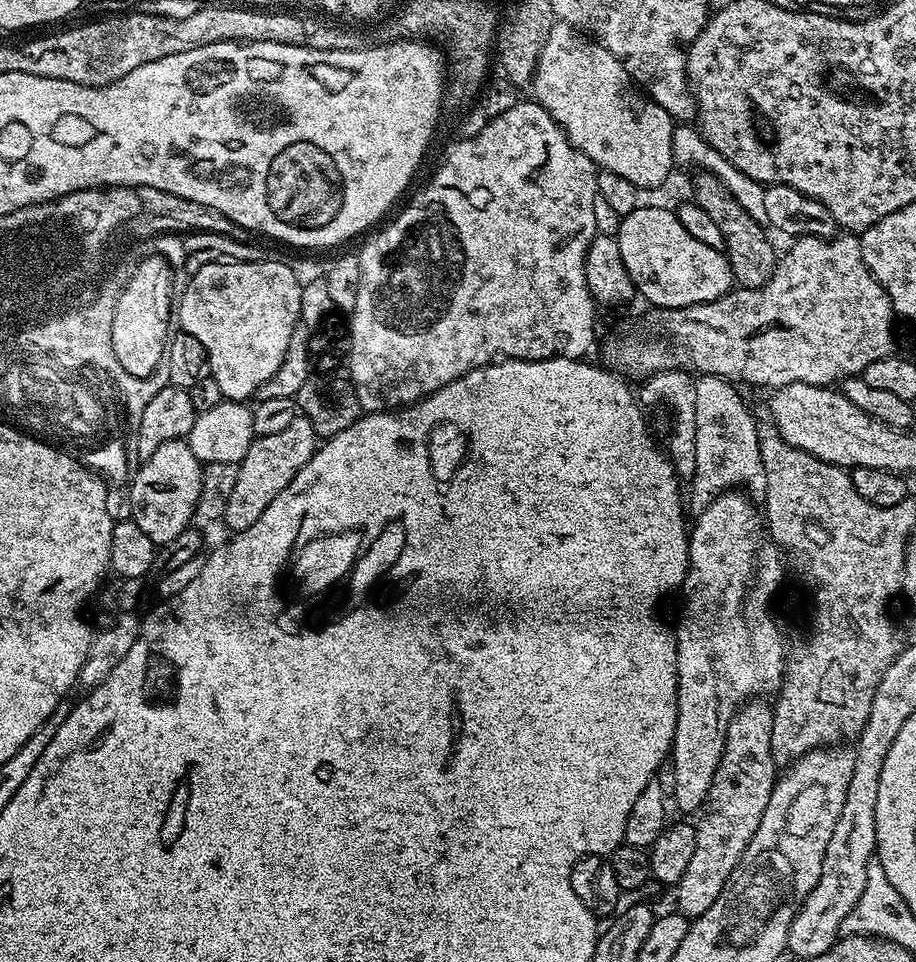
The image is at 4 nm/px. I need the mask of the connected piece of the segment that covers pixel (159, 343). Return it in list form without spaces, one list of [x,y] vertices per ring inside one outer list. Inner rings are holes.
[[[148,256],[140,265],[133,267],[127,275],[127,279],[124,281],[123,288],[118,294],[117,304],[110,308],[110,315],[113,318],[113,342],[115,357],[120,359],[120,363],[124,364],[124,367],[129,367],[133,371],[133,374],[137,378],[144,378],[146,375],[153,372],[154,366],[162,363],[166,360],[166,349],[168,346],[170,327],[168,328],[168,311],[174,308],[174,292],[172,296],[172,268],[163,260],[160,256]]]

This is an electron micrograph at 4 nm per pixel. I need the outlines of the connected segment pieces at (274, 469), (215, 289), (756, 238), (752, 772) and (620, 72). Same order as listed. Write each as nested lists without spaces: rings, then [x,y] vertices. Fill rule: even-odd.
[[[299,414],[294,422],[290,422],[290,426],[278,430],[278,434],[256,436],[250,450],[246,450],[244,459],[239,463],[238,478],[226,502],[223,527],[228,527],[227,531],[235,534],[246,530],[246,526],[254,526],[254,522],[258,522],[258,517],[262,515],[262,510],[266,510],[266,506],[270,506],[270,502],[274,502],[274,498],[278,498],[278,494],[286,490],[294,474],[298,474],[298,470],[302,470],[302,466],[310,462],[317,447],[318,437],[314,426],[310,426],[305,416]]]
[[[265,258],[260,261],[238,261],[219,262],[206,266],[202,266],[196,273],[187,277],[188,285],[184,288],[184,293],[178,296],[178,312],[180,308],[180,324],[179,331],[186,334],[194,334],[194,338],[198,338],[198,342],[202,342],[202,346],[208,355],[207,371],[218,382],[218,390],[222,390],[225,400],[247,401],[249,398],[255,397],[256,391],[262,386],[262,382],[266,382],[270,378],[274,378],[274,370],[278,370],[278,366],[282,366],[282,358],[286,358],[286,350],[290,344],[290,334],[298,327],[296,320],[300,316],[300,308],[302,308],[301,293],[302,287],[292,273],[291,263],[283,264],[280,260],[271,260]]]
[[[703,170],[695,173],[696,181],[692,188],[696,191],[694,203],[702,206],[710,219],[722,230],[724,239],[723,251],[728,257],[728,265],[732,267],[732,279],[741,288],[760,288],[774,274],[778,263],[778,251],[768,241],[764,233],[765,225],[759,220],[750,218],[750,214],[742,208],[732,195],[728,193],[728,187],[718,177]]]
[[[752,698],[737,708],[728,723],[722,758],[718,762],[718,770],[712,776],[708,799],[702,808],[704,817],[700,824],[695,825],[694,854],[690,857],[690,866],[686,866],[686,874],[682,874],[682,878],[674,885],[677,904],[675,907],[689,918],[706,914],[706,910],[714,906],[718,894],[722,894],[722,886],[726,886],[734,866],[738,866],[738,858],[742,858],[746,846],[750,846],[750,838],[754,838],[754,830],[758,830],[762,814],[766,814],[766,802],[770,802],[770,794],[778,779],[778,765],[774,762],[770,750],[772,709],[773,705],[767,699]]]
[[[556,22],[542,46],[540,57],[530,83],[535,103],[542,105],[568,136],[573,148],[582,150],[597,169],[622,174],[622,178],[634,182],[641,190],[656,188],[674,169],[672,150],[672,116],[662,110],[643,91],[634,89],[634,81],[619,60],[610,50],[606,50],[595,39],[575,29],[570,24]]]

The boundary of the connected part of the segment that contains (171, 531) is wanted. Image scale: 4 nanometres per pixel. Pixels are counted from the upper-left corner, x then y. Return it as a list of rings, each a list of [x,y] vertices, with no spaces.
[[[187,439],[166,442],[166,446],[158,446],[158,450],[154,450],[154,454],[150,454],[150,458],[141,463],[136,474],[130,480],[130,483],[132,482],[132,493],[130,492],[131,519],[135,520],[138,526],[142,526],[146,538],[150,538],[158,546],[164,546],[171,540],[178,539],[187,528],[190,528],[192,515],[198,506],[198,498],[202,492],[203,473],[204,469],[200,460],[190,450]]]

